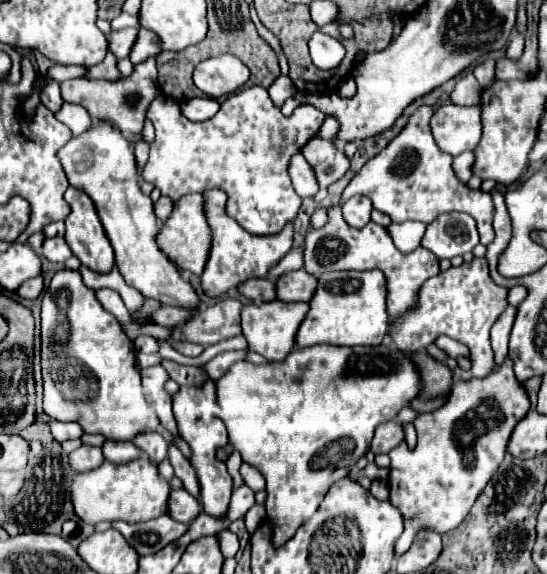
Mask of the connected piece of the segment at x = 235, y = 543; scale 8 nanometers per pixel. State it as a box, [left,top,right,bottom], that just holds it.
[217,530,239,558]

